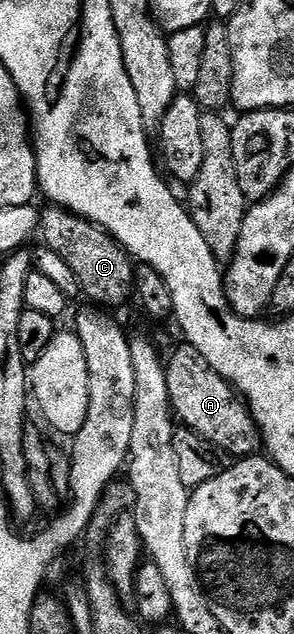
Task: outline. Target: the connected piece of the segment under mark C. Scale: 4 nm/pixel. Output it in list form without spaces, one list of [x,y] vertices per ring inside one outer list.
[[[46,205],[40,211],[38,231],[44,246],[52,249],[52,253],[57,253],[72,268],[72,273],[76,273],[76,281],[80,281],[82,286],[82,295],[90,298],[87,300],[91,304],[114,309],[110,307],[122,307],[132,299],[135,260],[105,229],[62,207]]]

